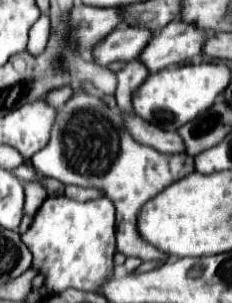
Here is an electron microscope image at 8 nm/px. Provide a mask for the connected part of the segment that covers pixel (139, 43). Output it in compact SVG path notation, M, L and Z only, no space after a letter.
M120 26L120 30L114 30L106 42L100 42L96 46L96 64L108 66L110 62L128 62L130 58L138 58L152 40L152 32L148 28L138 26Z

